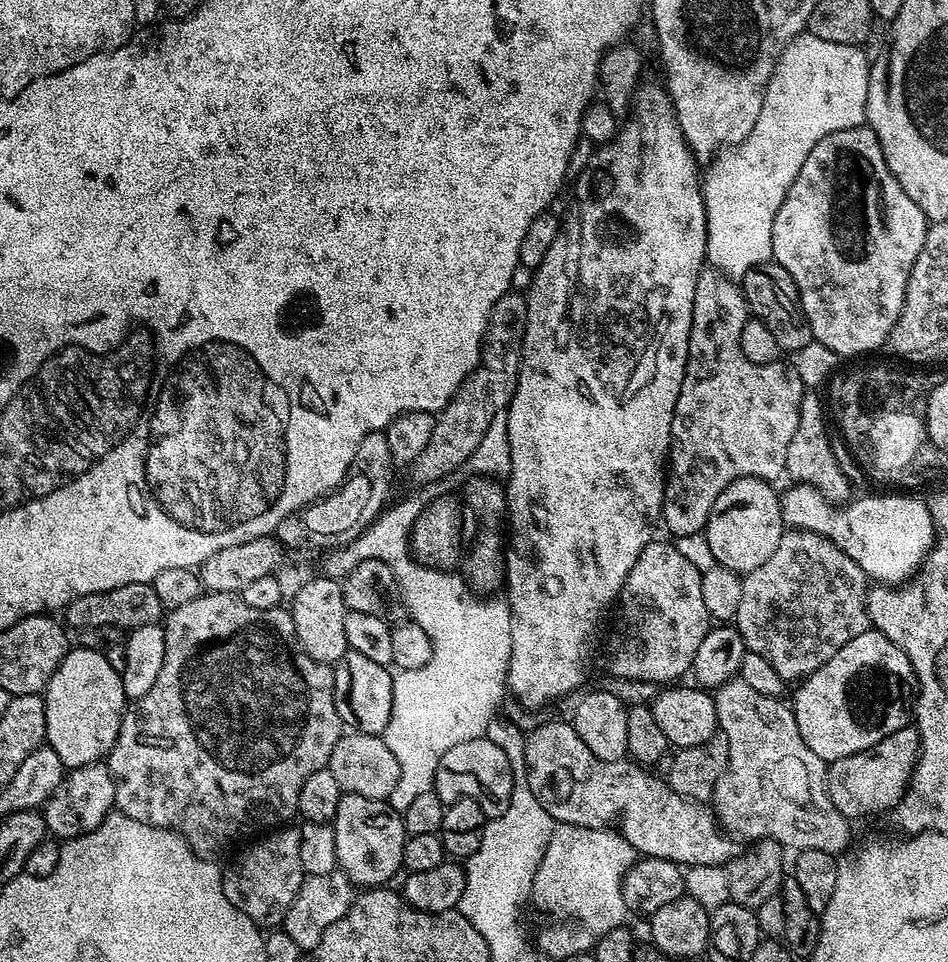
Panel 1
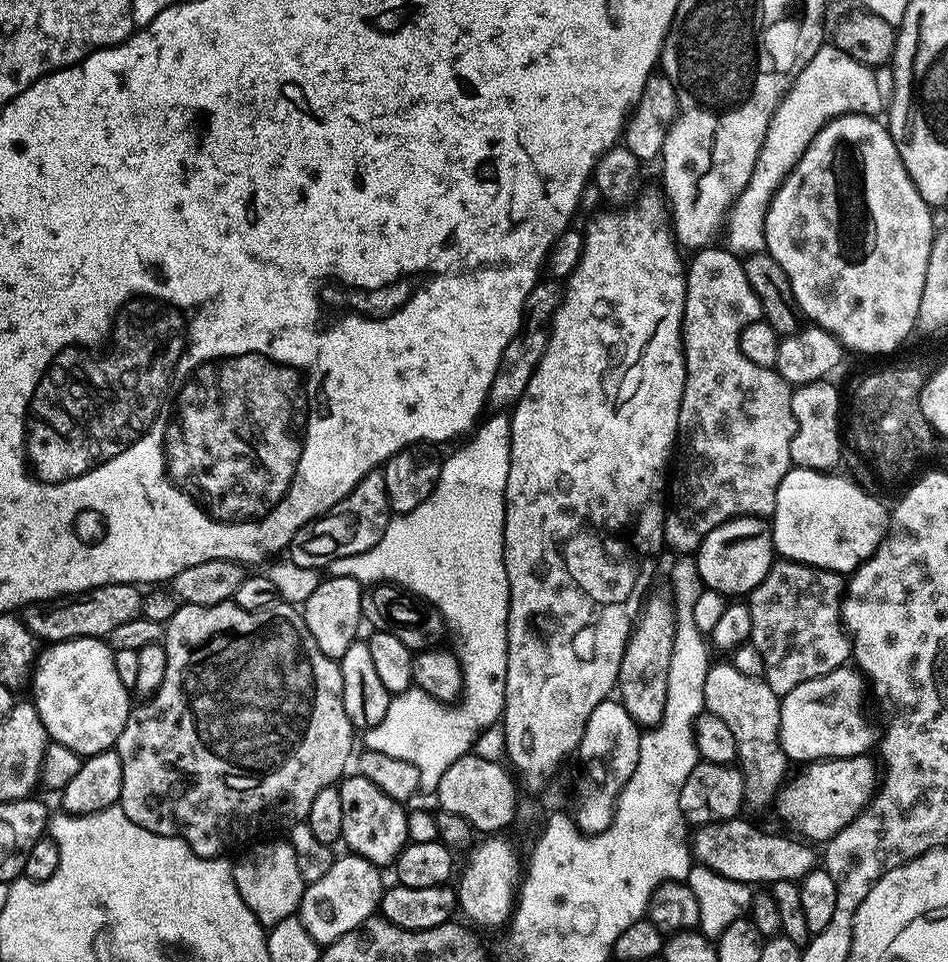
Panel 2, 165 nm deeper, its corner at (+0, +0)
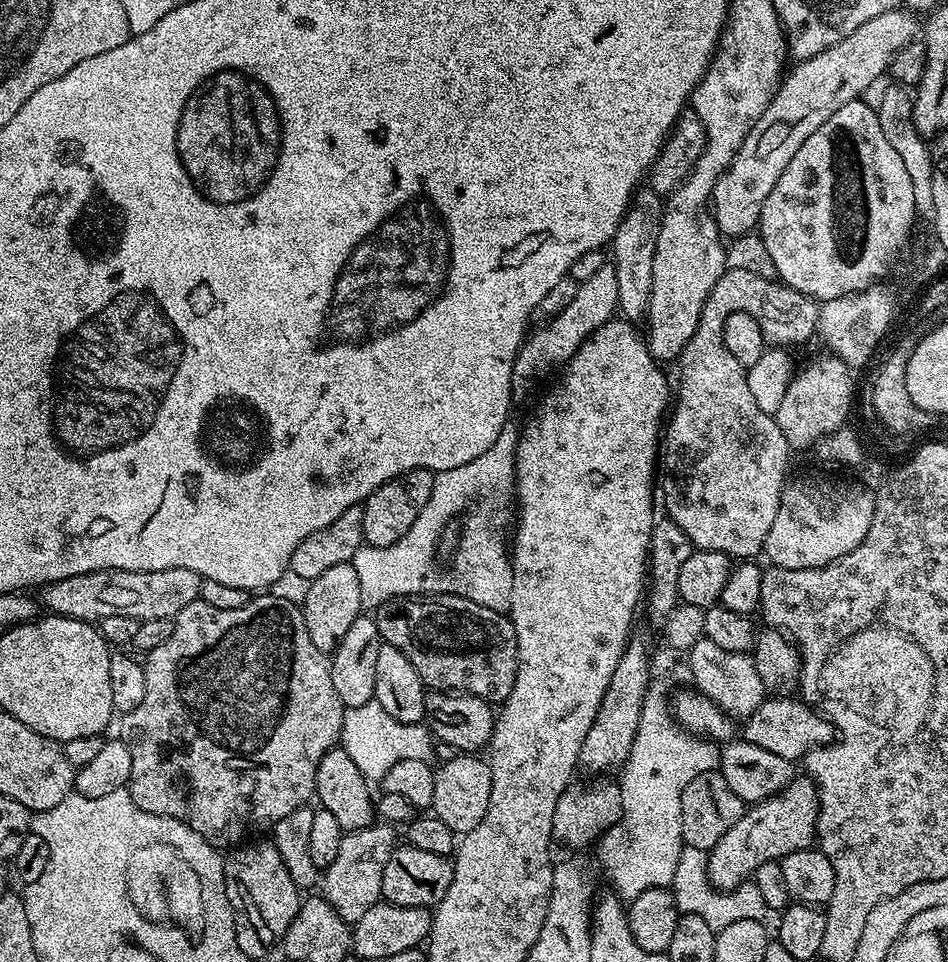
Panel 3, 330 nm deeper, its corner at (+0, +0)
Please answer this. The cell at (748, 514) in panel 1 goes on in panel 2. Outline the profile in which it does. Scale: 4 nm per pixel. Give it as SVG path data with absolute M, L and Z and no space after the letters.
M736 516L710 530L694 556L703 587L721 592L726 598L747 597L766 578L774 563L772 529L767 519L758 516Z

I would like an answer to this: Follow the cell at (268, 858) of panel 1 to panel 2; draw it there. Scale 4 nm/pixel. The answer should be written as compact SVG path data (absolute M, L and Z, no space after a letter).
M276 838L265 839L268 840L265 844L253 843L244 857L232 864L234 886L242 902L250 906L254 918L258 918L258 922L265 926L282 922L282 918L297 915L300 899L306 887L302 873L298 870L298 858L294 858L291 843L287 839L272 839Z

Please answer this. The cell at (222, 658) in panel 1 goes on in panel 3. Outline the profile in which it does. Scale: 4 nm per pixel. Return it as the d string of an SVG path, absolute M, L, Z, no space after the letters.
M269 594L253 595L246 606L238 606L238 610L218 610L218 606L210 606L205 600L195 600L186 610L182 610L172 620L172 633L162 646L147 653L143 661L146 674L146 695L142 702L134 706L134 710L123 713L120 724L119 739L130 750L130 778L127 790L137 806L150 814L158 814L166 818L174 818L190 830L194 830L206 843L217 850L228 850L239 845L251 832L267 833L278 821L286 818L286 814L294 814L294 810L305 807L316 794L316 771L322 758L334 747L337 747L340 731L344 725L345 706L338 698L338 690L334 690L332 662L329 653L318 650L310 638L310 630L306 630L304 613L301 605L291 604L283 598Z

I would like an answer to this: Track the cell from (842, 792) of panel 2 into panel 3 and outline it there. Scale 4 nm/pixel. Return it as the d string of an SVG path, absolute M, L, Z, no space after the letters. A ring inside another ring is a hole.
M797 775L779 795L745 807L742 818L738 818L722 838L718 838L718 846L708 853L708 881L712 887L721 892L734 890L767 860L779 861L799 848L809 847L818 836L817 817L813 815L818 804L815 799L808 800L808 791L811 793L813 788L813 781L807 775ZM808 812L812 812L812 816Z

